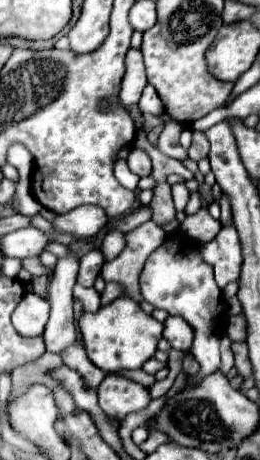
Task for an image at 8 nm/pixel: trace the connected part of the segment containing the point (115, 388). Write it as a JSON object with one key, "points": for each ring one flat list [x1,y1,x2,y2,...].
{"points":[[125,377,103,379,99,385,99,407,115,419,125,419,133,411,141,411,149,405,149,391]]}

